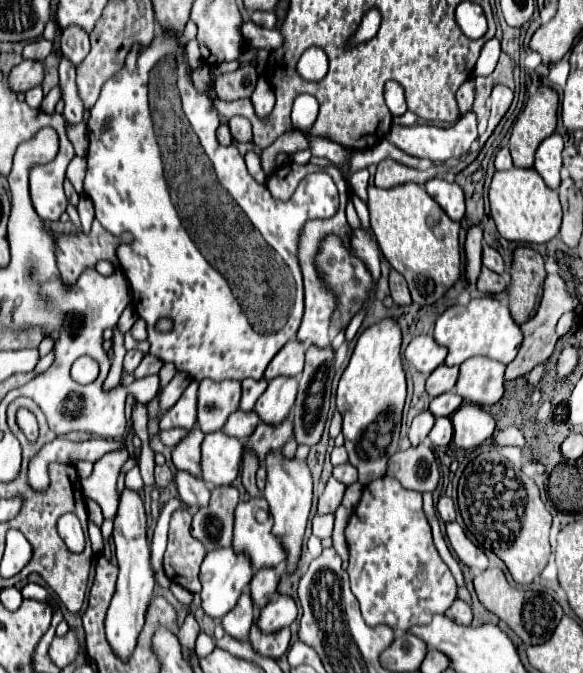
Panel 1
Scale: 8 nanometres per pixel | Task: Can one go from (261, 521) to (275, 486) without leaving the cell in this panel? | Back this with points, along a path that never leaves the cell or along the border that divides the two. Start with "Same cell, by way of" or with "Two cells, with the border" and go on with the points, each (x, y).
Two cells, with the border (261, 494), (268, 501), (269, 512), (273, 519), (272, 533), (277, 535), (277, 538), (281, 538), (281, 542), (285, 545), (285, 564)

